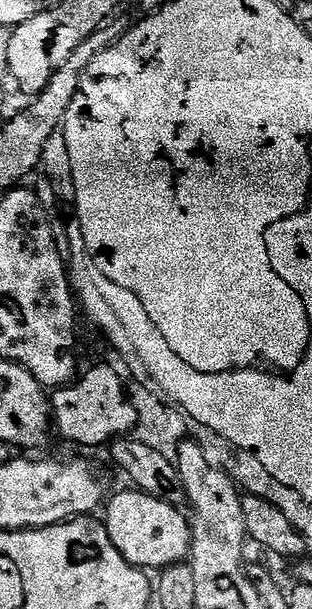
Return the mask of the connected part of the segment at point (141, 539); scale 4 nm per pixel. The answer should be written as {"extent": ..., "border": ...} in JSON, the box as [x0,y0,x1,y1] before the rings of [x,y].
{"extent":[103,489,192,571],"border":[[[128,489],[108,500],[103,524],[111,537],[112,545],[129,563],[143,570],[162,571],[182,564],[192,550],[192,526],[181,515],[182,510],[136,489]]]}

